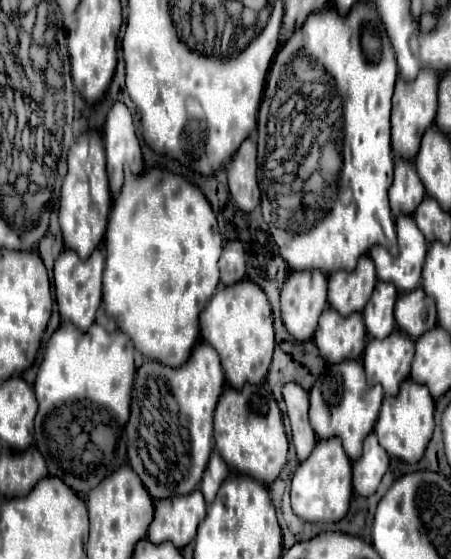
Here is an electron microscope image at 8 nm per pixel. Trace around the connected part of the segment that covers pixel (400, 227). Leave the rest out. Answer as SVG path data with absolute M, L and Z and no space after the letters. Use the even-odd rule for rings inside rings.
M399 215L395 227L399 255L393 257L385 247L375 247L369 251L369 257L375 261L379 281L391 281L399 293L409 293L421 283L427 243L411 215Z

